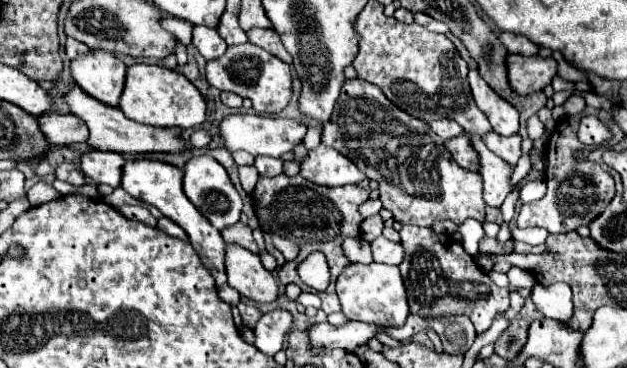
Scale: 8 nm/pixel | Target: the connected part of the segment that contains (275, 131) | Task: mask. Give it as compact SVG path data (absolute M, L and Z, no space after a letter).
M229 115L219 123L219 137L227 151L247 151L251 155L269 155L269 157L281 157L283 153L291 151L293 145L303 141L307 127L293 119L281 119L281 117L267 117L267 115Z

